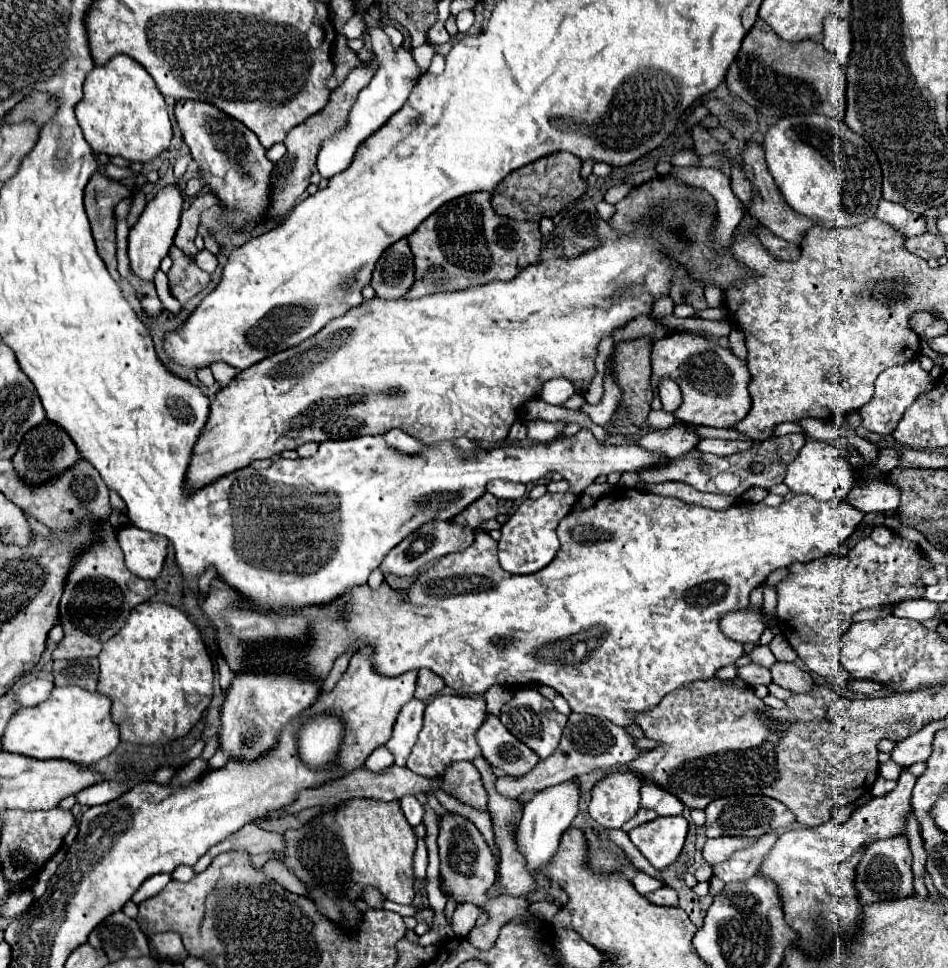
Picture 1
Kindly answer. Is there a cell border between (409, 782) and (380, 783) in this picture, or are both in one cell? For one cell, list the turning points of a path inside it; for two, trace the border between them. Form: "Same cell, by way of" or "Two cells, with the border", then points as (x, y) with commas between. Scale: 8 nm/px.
Same cell, by way of (394, 781)

